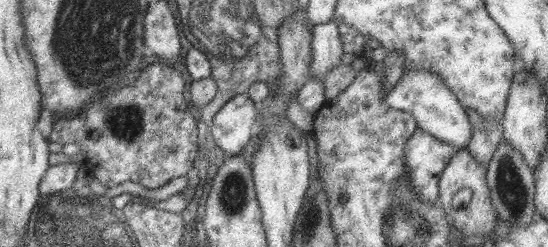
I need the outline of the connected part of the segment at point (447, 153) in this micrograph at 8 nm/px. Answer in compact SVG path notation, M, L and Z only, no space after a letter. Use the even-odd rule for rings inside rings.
M420 127L410 136L404 159L409 169L409 183L420 201L430 202L430 205L439 204L440 175L455 150L453 145L440 141Z

